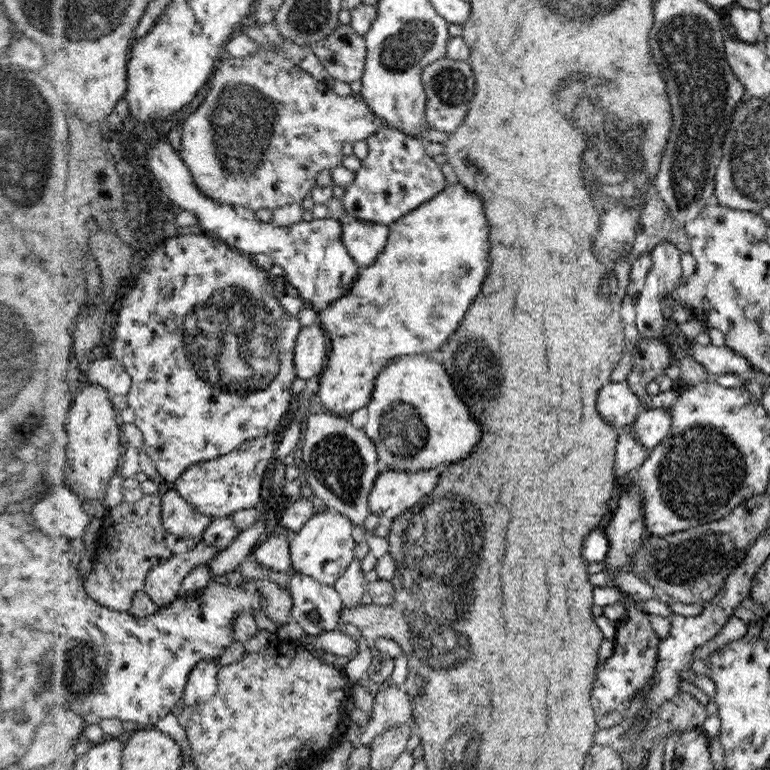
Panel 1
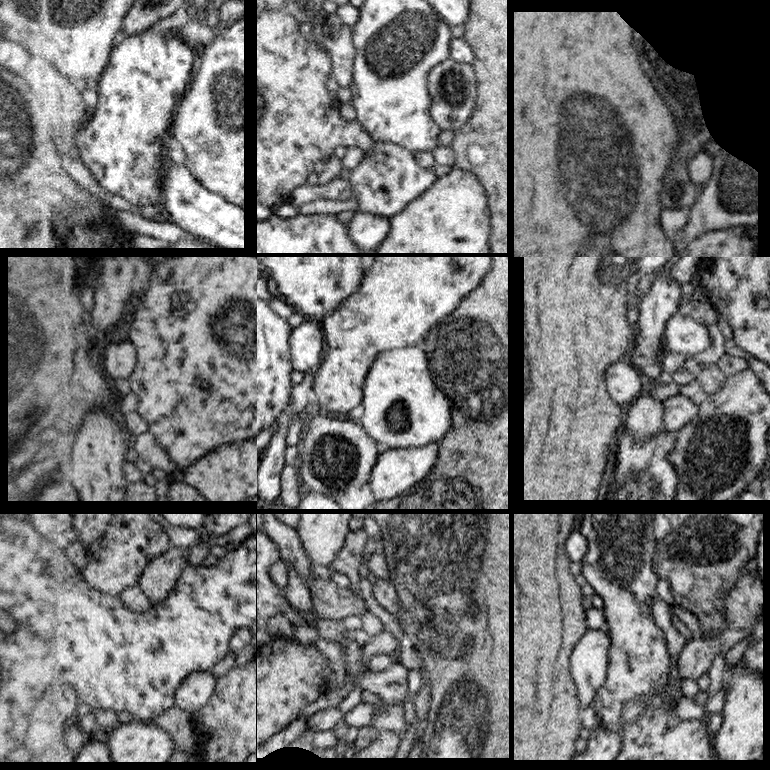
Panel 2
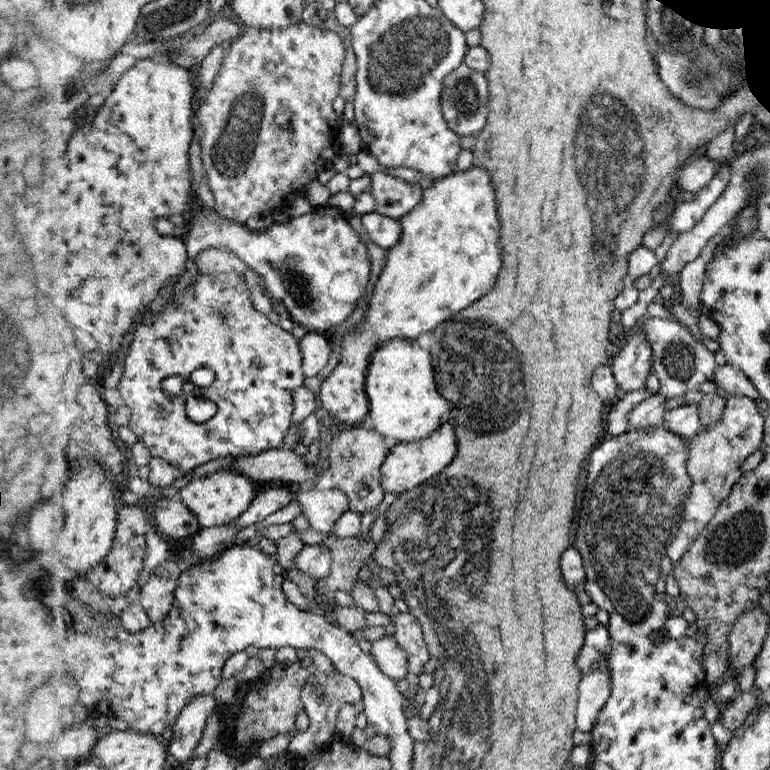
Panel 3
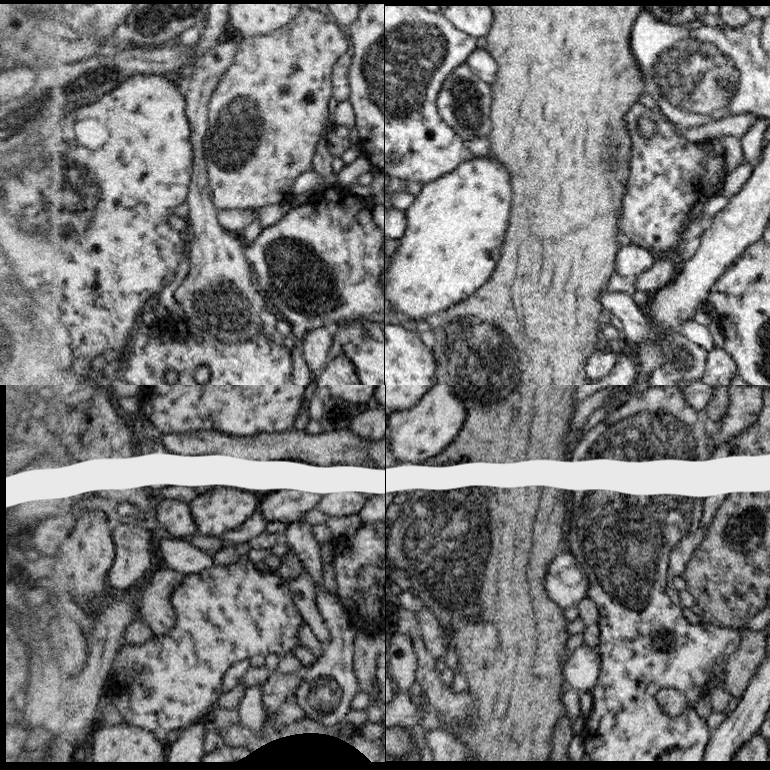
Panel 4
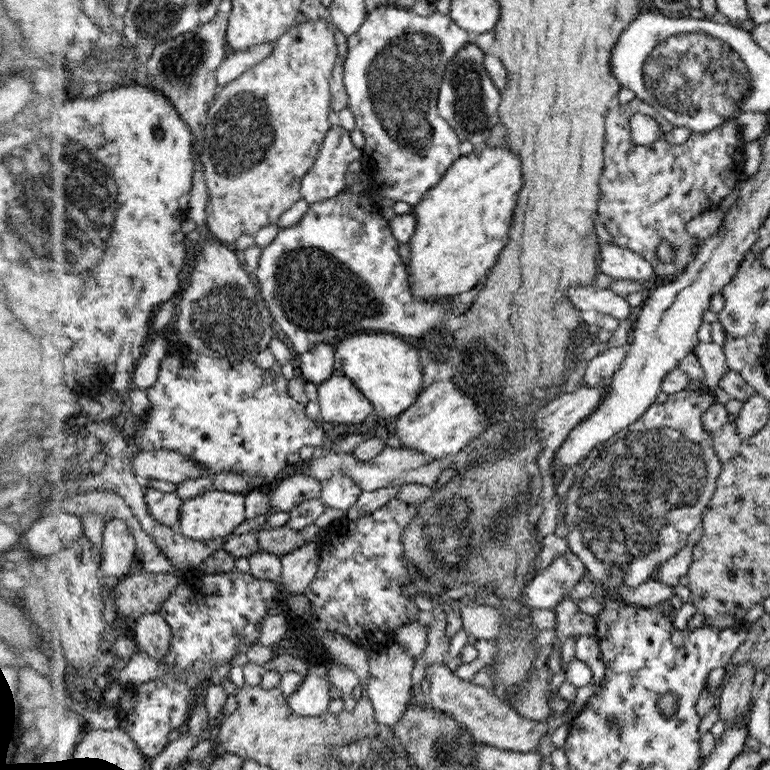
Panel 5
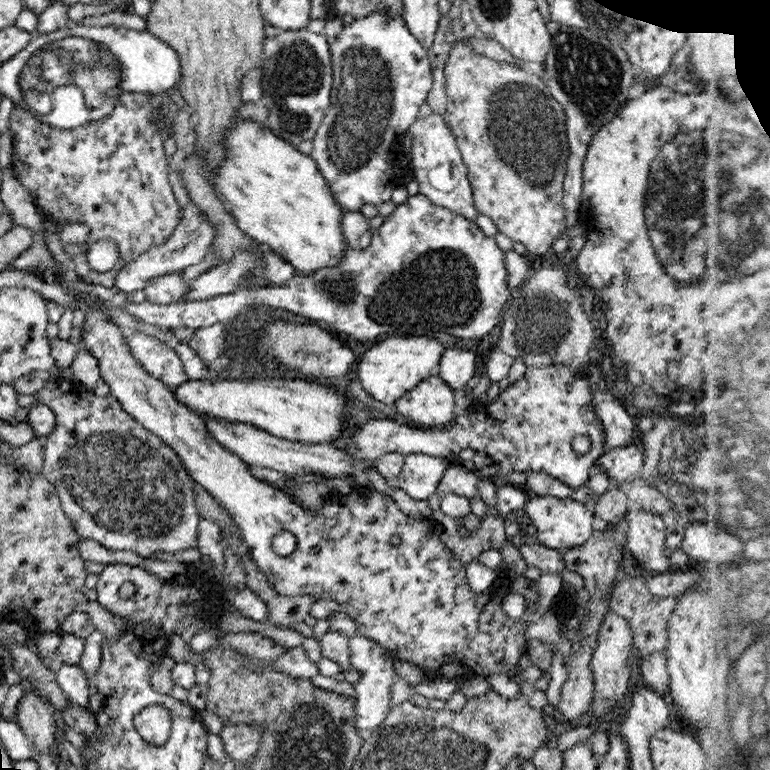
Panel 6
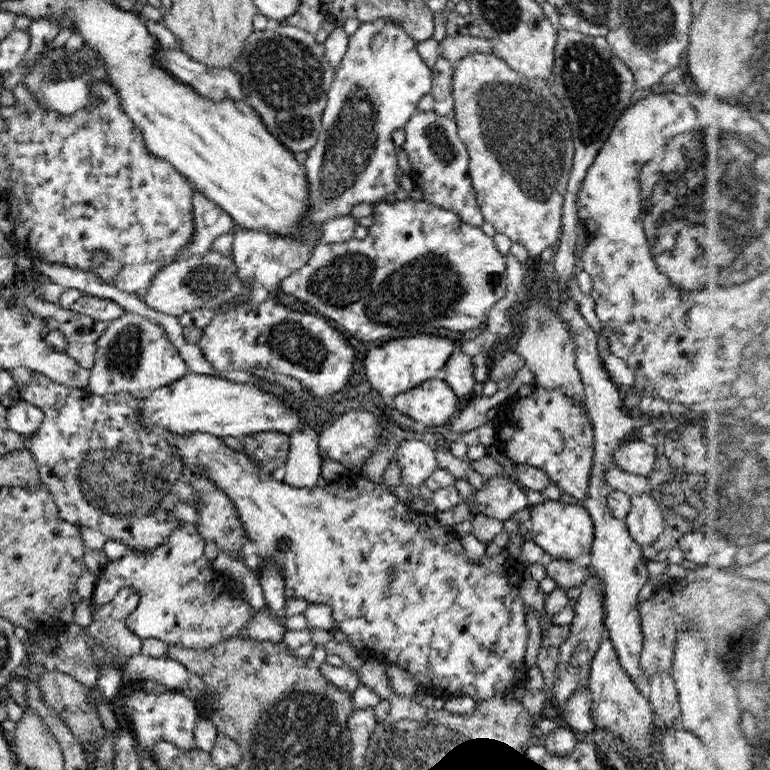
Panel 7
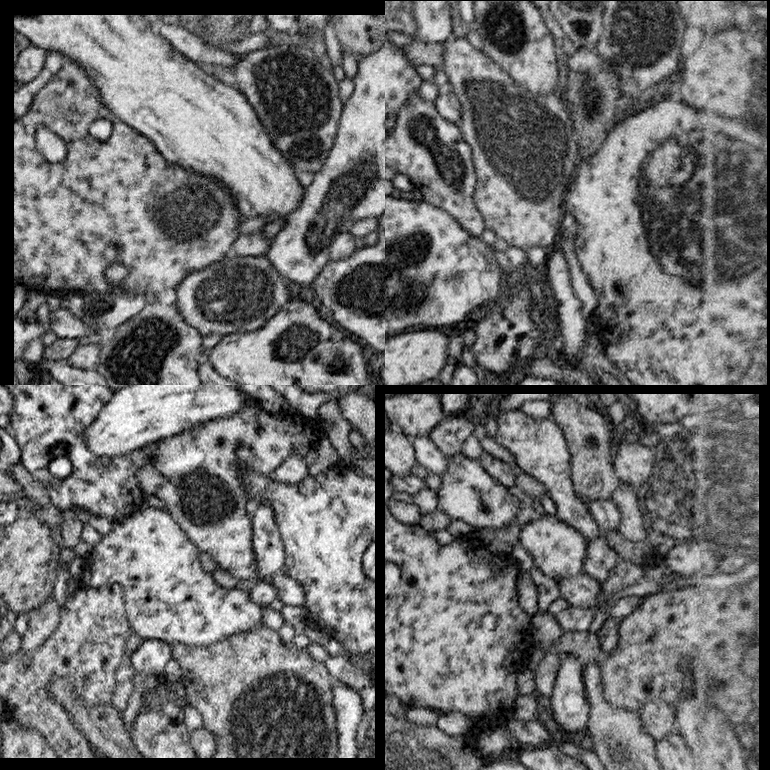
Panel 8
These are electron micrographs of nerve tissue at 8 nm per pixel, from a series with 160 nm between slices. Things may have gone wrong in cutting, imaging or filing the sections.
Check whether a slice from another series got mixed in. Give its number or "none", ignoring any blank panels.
none

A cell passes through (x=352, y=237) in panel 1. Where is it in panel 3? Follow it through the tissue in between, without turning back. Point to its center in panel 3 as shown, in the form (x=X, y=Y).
(x=384, y=231)

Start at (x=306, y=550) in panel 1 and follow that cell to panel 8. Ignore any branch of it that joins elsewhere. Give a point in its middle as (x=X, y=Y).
(x=395, y=452)

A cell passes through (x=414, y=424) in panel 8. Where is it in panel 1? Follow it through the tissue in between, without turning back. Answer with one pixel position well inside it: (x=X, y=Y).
(x=418, y=291)

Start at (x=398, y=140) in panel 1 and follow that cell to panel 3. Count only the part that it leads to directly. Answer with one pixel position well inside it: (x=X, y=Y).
(x=394, y=198)

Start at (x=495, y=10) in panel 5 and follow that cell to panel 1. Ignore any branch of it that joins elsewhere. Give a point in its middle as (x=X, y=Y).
(x=453, y=0)

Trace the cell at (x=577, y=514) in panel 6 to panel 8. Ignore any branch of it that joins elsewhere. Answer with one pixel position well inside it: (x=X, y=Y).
(x=556, y=551)

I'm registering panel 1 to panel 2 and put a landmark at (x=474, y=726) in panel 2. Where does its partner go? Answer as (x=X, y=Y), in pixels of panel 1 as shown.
(x=479, y=739)

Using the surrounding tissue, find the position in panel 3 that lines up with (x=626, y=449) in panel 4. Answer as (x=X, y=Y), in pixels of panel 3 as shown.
(x=626, y=473)

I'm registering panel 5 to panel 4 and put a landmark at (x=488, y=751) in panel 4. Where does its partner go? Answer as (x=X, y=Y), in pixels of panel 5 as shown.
(x=487, y=745)

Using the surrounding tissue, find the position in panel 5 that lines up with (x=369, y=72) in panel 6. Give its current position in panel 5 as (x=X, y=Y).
(x=400, y=72)

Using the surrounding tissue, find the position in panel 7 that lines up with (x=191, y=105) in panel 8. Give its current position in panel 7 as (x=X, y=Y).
(x=178, y=91)

